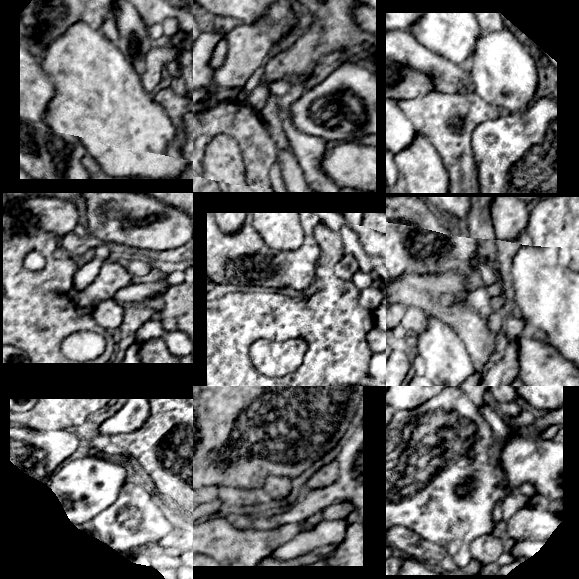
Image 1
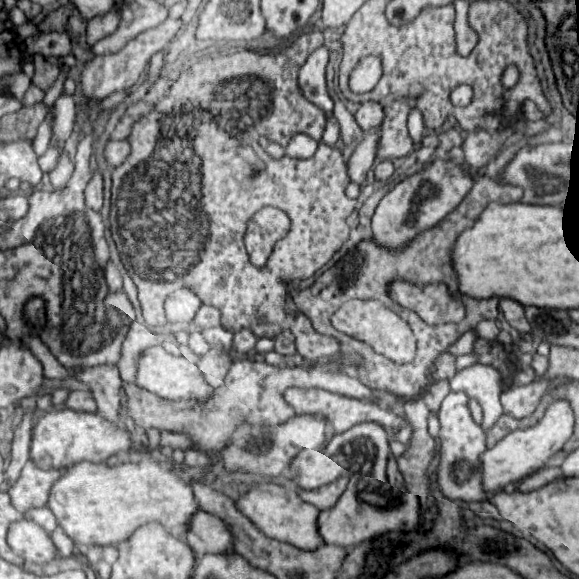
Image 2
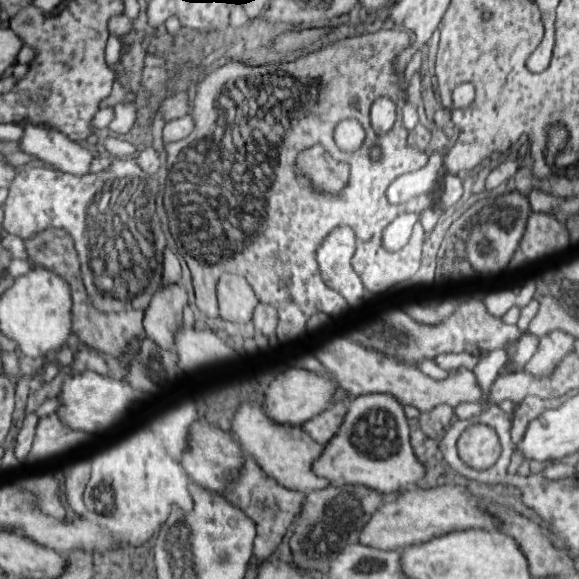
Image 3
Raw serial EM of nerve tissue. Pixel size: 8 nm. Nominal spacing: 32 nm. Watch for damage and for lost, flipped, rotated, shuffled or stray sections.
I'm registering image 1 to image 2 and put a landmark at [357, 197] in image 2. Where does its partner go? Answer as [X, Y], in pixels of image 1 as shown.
[179, 268]

